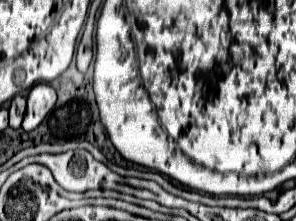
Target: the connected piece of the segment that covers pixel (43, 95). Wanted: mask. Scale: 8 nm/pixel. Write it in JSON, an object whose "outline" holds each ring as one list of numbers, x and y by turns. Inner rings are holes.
{"outline":[[35,84,27,96,27,114,23,120,23,130,35,130,45,116,53,110,57,102,57,92,49,84]]}

